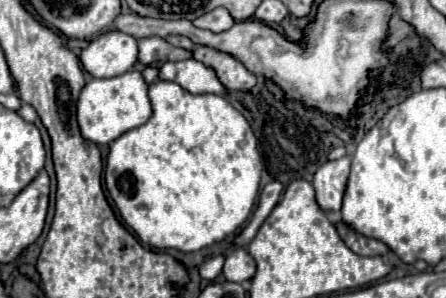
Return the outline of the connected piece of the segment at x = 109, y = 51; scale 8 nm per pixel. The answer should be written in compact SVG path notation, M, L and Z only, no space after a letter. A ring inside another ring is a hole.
M110 29L80 51L80 61L92 77L116 77L136 65L138 41L128 33Z

